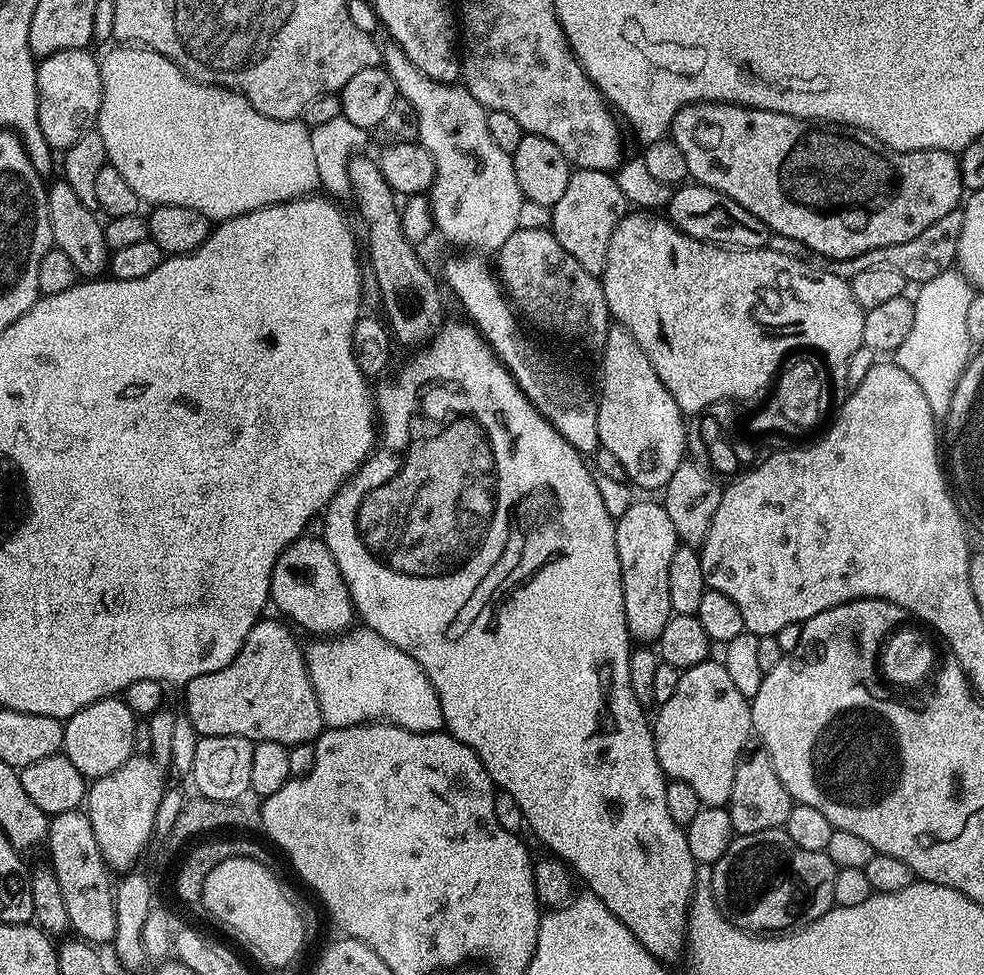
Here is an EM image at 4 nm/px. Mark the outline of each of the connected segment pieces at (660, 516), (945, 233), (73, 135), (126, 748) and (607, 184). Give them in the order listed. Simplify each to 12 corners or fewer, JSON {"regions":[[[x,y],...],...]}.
{"regions":[[[663,503],[615,517],[629,637],[659,641],[678,547]],[[963,207],[918,238],[845,260],[825,259],[830,274],[851,281],[870,266],[898,270],[919,286],[956,264]],[[58,50],[36,65],[38,126],[63,150],[97,123],[100,60]],[[123,699],[68,717],[63,755],[86,778],[134,755],[137,717]],[[576,168],[550,210],[562,250],[599,277],[629,208],[613,173]]]}

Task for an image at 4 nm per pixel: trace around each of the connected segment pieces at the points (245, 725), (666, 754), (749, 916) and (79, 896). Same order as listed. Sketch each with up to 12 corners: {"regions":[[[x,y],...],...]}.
{"regions":[[[257,620],[183,685],[197,737],[291,746],[325,731],[297,633]],[[723,663],[683,669],[654,735],[668,780],[723,808],[753,735]],[[783,828],[736,836],[717,906],[754,936],[833,907],[836,863]],[[87,811],[48,821],[71,931],[111,945],[114,876]]]}

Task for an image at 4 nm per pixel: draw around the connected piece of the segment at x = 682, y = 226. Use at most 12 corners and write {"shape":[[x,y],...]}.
{"shape":[[695,182],[673,191],[666,216],[690,238],[762,248],[766,222]]}

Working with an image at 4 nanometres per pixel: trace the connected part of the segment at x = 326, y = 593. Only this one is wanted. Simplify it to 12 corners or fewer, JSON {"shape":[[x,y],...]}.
{"shape":[[319,535],[276,559],[270,600],[297,629],[353,627],[350,590]]}

